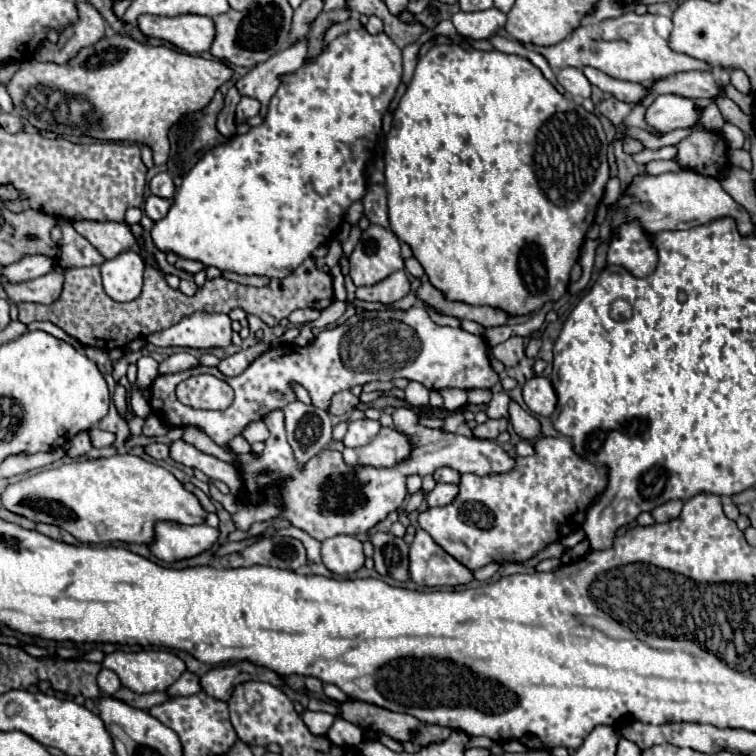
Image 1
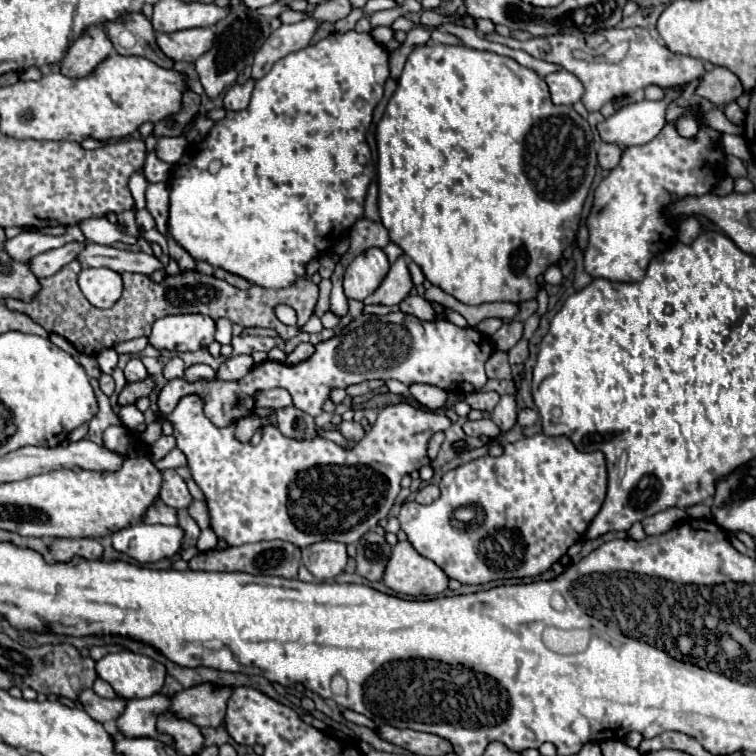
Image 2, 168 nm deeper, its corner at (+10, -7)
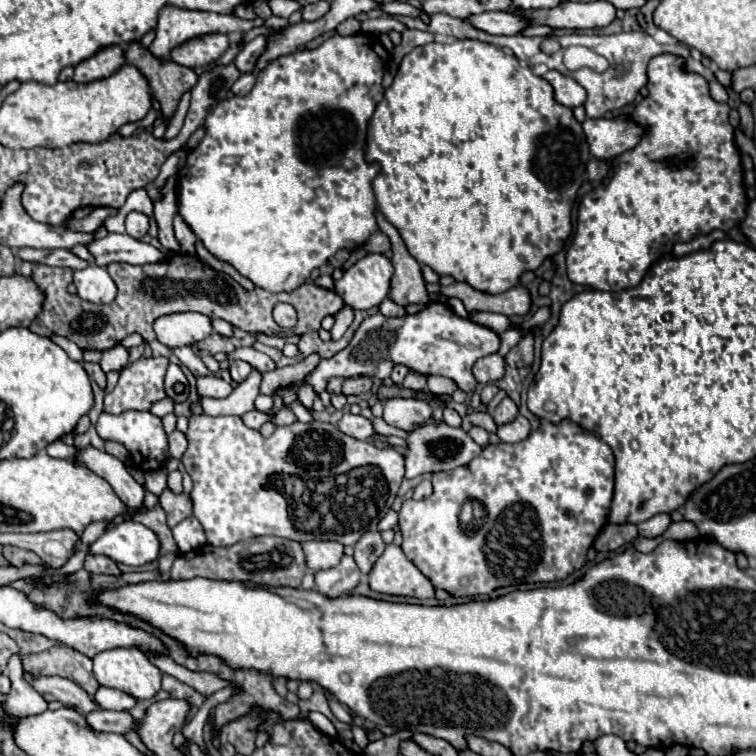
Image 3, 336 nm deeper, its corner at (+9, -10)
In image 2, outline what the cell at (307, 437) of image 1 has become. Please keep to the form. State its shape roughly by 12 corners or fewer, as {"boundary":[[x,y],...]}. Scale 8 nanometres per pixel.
{"boundary":[[296,407],[276,411],[284,437],[312,441],[318,437],[316,421]]}

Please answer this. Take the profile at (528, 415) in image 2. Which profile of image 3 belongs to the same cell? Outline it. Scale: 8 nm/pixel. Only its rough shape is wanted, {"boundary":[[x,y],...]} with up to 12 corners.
{"boundary":[[517,414],[497,428],[501,442],[515,444],[529,436],[529,420]]}

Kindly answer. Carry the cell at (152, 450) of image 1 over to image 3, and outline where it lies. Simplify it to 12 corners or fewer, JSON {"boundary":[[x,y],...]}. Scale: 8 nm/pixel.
{"boundary":[[179,430],[169,434],[169,454],[181,460],[187,438]]}

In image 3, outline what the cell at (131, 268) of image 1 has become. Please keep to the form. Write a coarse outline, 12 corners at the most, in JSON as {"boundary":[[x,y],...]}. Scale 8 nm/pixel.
{"boundary":[[105,268],[75,270],[79,298],[107,304],[115,284]]}

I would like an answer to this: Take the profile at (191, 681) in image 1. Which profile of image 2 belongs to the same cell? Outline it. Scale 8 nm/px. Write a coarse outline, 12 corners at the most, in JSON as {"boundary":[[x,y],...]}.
{"boundary":[[164,693],[130,699],[116,727],[128,737],[154,737],[156,715],[170,707]]}

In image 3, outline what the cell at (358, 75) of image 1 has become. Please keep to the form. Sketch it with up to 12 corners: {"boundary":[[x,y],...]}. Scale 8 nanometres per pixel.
{"boundary":[[377,36],[221,100],[179,214],[291,292],[379,230]]}

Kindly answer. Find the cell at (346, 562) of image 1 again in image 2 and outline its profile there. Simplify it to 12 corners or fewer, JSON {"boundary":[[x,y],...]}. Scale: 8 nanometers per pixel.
{"boundary":[[320,541],[302,549],[302,563],[320,581],[346,567],[346,545]]}

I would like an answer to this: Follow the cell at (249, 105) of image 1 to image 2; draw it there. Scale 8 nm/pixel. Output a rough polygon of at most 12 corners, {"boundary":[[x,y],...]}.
{"boundary":[[254,81],[232,85],[224,95],[226,111],[242,111],[250,103]]}

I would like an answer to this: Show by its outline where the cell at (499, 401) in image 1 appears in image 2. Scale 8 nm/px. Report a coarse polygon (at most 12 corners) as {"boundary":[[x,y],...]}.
{"boundary":[[468,393],[466,403],[478,411],[494,411],[500,395]]}

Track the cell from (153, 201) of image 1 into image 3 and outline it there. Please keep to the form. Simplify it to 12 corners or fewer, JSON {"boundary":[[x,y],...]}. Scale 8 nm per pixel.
{"boundary":[[129,212],[125,230],[133,238],[149,232],[149,218],[141,212]]}

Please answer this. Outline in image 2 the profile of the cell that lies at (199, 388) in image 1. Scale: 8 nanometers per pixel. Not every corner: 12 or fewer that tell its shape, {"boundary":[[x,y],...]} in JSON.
{"boundary":[[380,409],[350,451],[210,425],[178,449],[228,545],[356,543],[424,465],[440,413]]}

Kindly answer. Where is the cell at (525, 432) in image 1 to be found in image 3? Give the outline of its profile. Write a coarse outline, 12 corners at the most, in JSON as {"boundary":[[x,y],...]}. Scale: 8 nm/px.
{"boundary":[[509,396],[493,412],[497,426],[517,416],[517,404]]}

